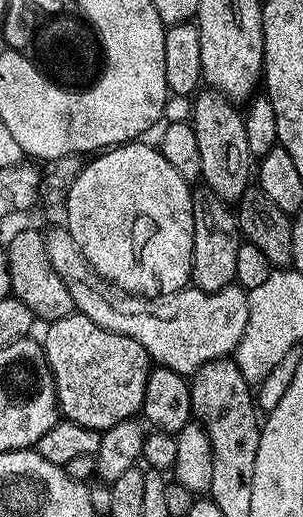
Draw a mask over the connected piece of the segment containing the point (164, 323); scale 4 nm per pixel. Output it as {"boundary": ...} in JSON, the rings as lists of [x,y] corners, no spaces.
{"boundary":[[[58,224],[54,230],[46,229],[44,235],[47,258],[51,260],[55,272],[59,272],[59,280],[67,284],[67,292],[71,292],[74,311],[87,316],[87,320],[99,324],[99,328],[107,332],[115,332],[119,336],[131,336],[131,340],[143,344],[143,348],[156,365],[192,376],[199,368],[203,368],[203,364],[228,358],[234,353],[248,320],[248,296],[240,286],[234,284],[210,294],[196,288],[186,288],[174,294],[163,294],[160,298],[143,298],[139,294],[128,294],[126,290],[120,290],[118,286],[110,284],[102,274],[95,272],[95,268],[87,260],[87,256],[83,256],[79,244],[75,244],[71,232],[64,225]]]}

